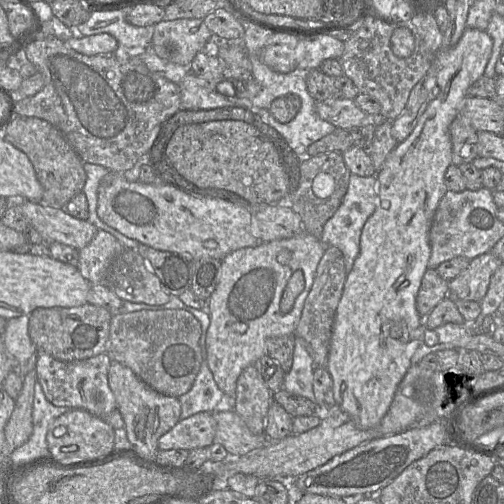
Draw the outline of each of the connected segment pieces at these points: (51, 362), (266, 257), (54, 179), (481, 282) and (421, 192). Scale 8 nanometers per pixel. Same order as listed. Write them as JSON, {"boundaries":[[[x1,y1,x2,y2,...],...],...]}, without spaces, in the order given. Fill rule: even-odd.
{"boundaries":[[[37,351,36,375,47,400,54,406,82,409,99,418,105,418,117,409,116,398,108,383,110,363,111,358,107,353,81,361,66,362]],[[302,232,291,238,264,242,226,255,221,260,219,282,208,299,210,325,206,334,208,367,218,387,235,399,237,379,249,365,267,354,266,340,294,335,326,246,320,239],[295,271,304,273,305,288,292,309,282,313,280,302,286,285]],[[16,116,2,135,30,159,44,190,39,203,63,208,69,200,82,192,87,179,83,162,55,126,37,117]],[[492,251,470,260,469,266,449,281,449,296,481,302,488,291,493,274,502,263]],[[466,28,463,32,458,43,448,49,448,50,439,50,436,54,426,76,434,76,436,83,436,96,428,104,426,110,420,117,417,125,415,126,412,133,403,141,397,144,397,146,390,152,387,156,383,166,377,172,376,178,378,180,377,184,377,207,374,213,367,219,366,223,363,226,361,236,360,236,360,251,355,259,353,268,349,273,347,273,343,293,339,304,336,309,336,314,334,317,334,323,332,327,332,335,330,339,330,349,328,353,328,358,326,362,326,369,330,373,333,380,333,390,334,390,334,399,337,403,337,408,346,412,354,422,362,429,370,429,376,427,382,420,382,418,387,413,394,395,395,391,405,376,407,370,410,368,411,357,415,350,418,348,419,341,416,339,410,340,410,332,416,331,424,322,424,318,419,314,416,307,416,297,421,286,423,276,426,272,428,261,431,255,431,246,429,241,430,228,434,218,434,214,438,207,439,202,442,197,448,191,445,184,445,173,448,167,452,164,452,142,450,137,450,125,454,119,459,115,463,108,463,101,467,97,468,88,477,81,480,77,484,75,484,71,488,61,491,57,493,48,493,40,490,35,484,31,474,28],[392,324,403,324,402,329,397,328,396,330,391,331]]]}

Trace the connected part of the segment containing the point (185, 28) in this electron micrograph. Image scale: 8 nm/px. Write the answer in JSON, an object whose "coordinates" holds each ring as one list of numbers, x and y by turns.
{"coordinates":[[203,19,163,20,153,26,152,51,159,58,174,64,189,66,195,55,208,49,212,42,213,34]]}

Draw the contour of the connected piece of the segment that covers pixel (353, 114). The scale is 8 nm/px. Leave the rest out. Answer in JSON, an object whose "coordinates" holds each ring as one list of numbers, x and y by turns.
{"coordinates":[[338,98,332,101,316,101,316,112,321,119,333,124,336,128,345,130,365,123,369,119,354,99]]}

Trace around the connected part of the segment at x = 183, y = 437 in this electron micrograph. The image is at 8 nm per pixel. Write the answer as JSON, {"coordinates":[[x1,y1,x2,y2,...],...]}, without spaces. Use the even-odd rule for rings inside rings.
{"coordinates":[[213,412,196,413,180,420,158,440,159,450,208,448,216,433]]}

